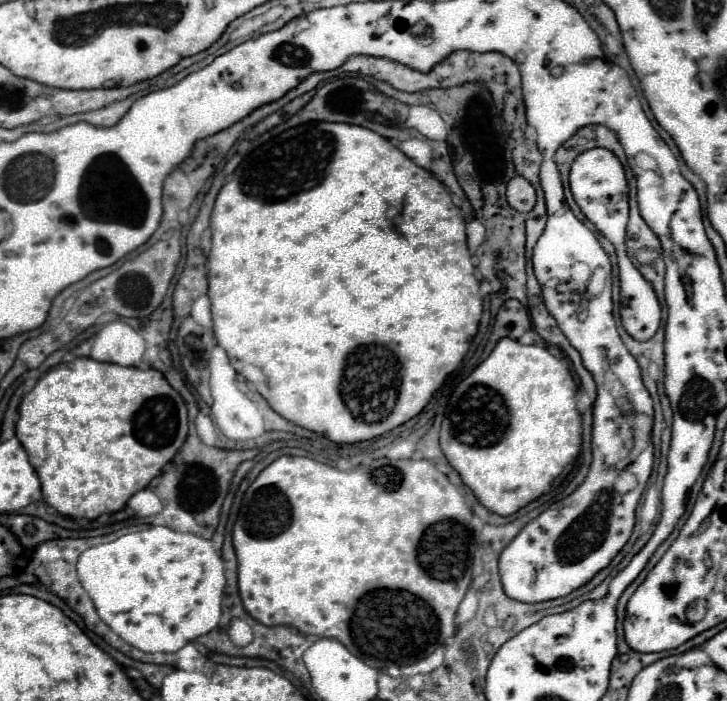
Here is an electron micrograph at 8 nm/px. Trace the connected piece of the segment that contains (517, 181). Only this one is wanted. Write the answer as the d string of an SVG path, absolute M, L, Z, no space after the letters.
M516 176L508 182L508 190L506 190L506 198L508 198L508 204L518 210L518 212L530 212L534 208L534 202L536 202L536 192L532 188L532 184L522 178L522 176Z

